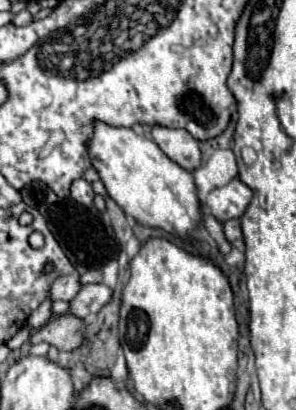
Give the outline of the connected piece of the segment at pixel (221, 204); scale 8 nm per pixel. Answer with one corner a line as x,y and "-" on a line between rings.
233,179
225,187
217,187
217,189
209,191
207,207
209,207
211,215
223,223
223,221
241,217
249,205
251,197
253,197
251,189
243,181

